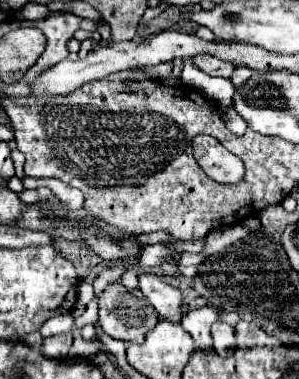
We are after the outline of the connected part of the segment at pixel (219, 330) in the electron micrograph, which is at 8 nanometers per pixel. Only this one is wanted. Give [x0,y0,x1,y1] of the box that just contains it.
[212,321,236,357]

